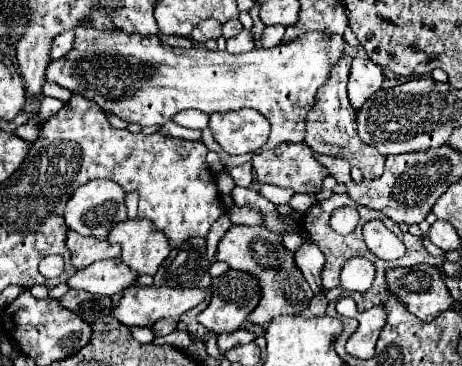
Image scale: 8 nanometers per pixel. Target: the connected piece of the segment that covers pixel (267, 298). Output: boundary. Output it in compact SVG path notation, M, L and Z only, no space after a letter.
M231 226L231 230L221 238L217 246L217 260L227 262L229 268L255 274L261 286L261 300L257 308L249 314L249 322L267 326L275 316L299 314L313 298L313 290L299 272L293 252L283 246L283 236L265 230L263 226Z

